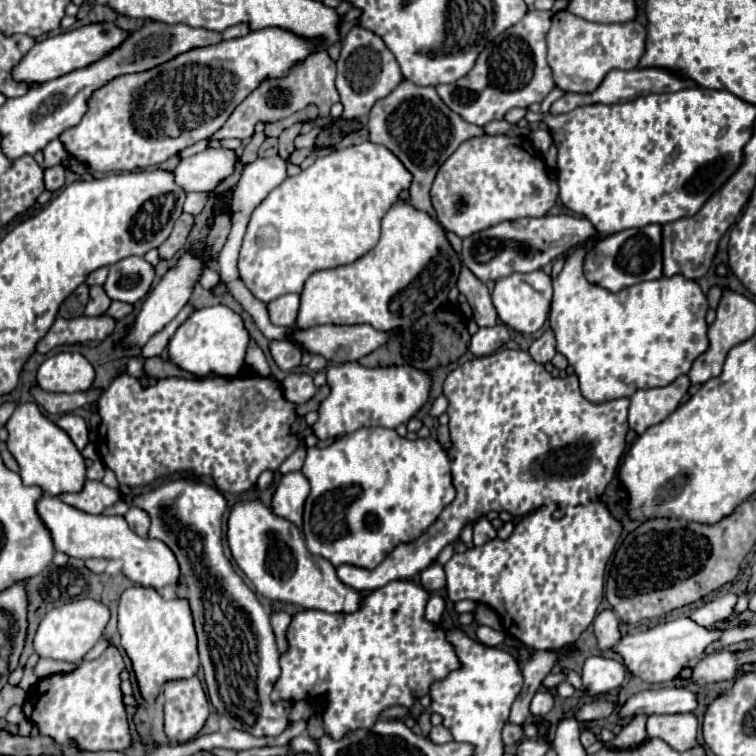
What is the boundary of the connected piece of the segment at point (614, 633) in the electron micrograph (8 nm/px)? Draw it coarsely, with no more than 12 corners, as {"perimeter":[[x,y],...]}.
{"perimeter":[[613,610],[597,614],[599,650],[611,650],[621,640],[619,618]]}

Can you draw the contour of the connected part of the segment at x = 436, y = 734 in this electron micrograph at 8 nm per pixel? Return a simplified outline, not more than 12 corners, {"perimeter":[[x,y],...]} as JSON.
{"perimeter":[[433,726],[429,732],[435,744],[453,740],[445,726]]}

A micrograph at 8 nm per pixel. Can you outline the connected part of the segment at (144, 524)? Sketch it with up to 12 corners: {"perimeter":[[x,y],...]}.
{"perimeter":[[129,508],[127,524],[141,538],[147,536],[149,516],[139,508]]}

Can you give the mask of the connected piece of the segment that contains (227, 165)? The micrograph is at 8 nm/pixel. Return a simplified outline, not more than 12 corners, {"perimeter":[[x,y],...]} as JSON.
{"perimeter":[[207,148],[173,170],[185,192],[209,192],[233,174],[233,150]]}

